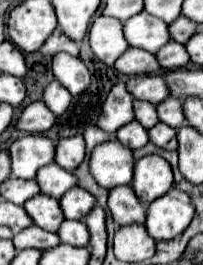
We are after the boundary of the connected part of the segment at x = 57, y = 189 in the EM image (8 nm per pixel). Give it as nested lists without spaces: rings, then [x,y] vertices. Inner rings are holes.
[[[57,162],[43,166],[37,172],[37,182],[41,186],[41,194],[47,194],[51,198],[61,198],[67,190],[77,186],[77,176],[61,166]]]

